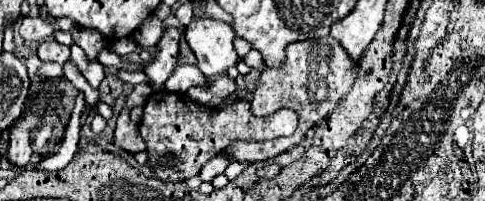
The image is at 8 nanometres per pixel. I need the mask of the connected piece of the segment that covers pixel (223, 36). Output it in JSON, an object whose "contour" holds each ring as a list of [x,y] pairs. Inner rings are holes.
{"contour":[[[194,16],[184,30],[184,36],[206,78],[214,78],[224,74],[230,66],[236,66],[238,54],[232,46],[234,30],[230,24],[210,16]]]}

